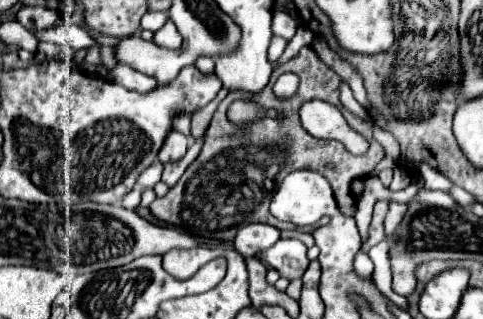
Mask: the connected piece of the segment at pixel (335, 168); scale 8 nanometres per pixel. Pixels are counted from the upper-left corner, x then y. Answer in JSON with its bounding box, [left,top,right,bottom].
[149,48,383,242]

